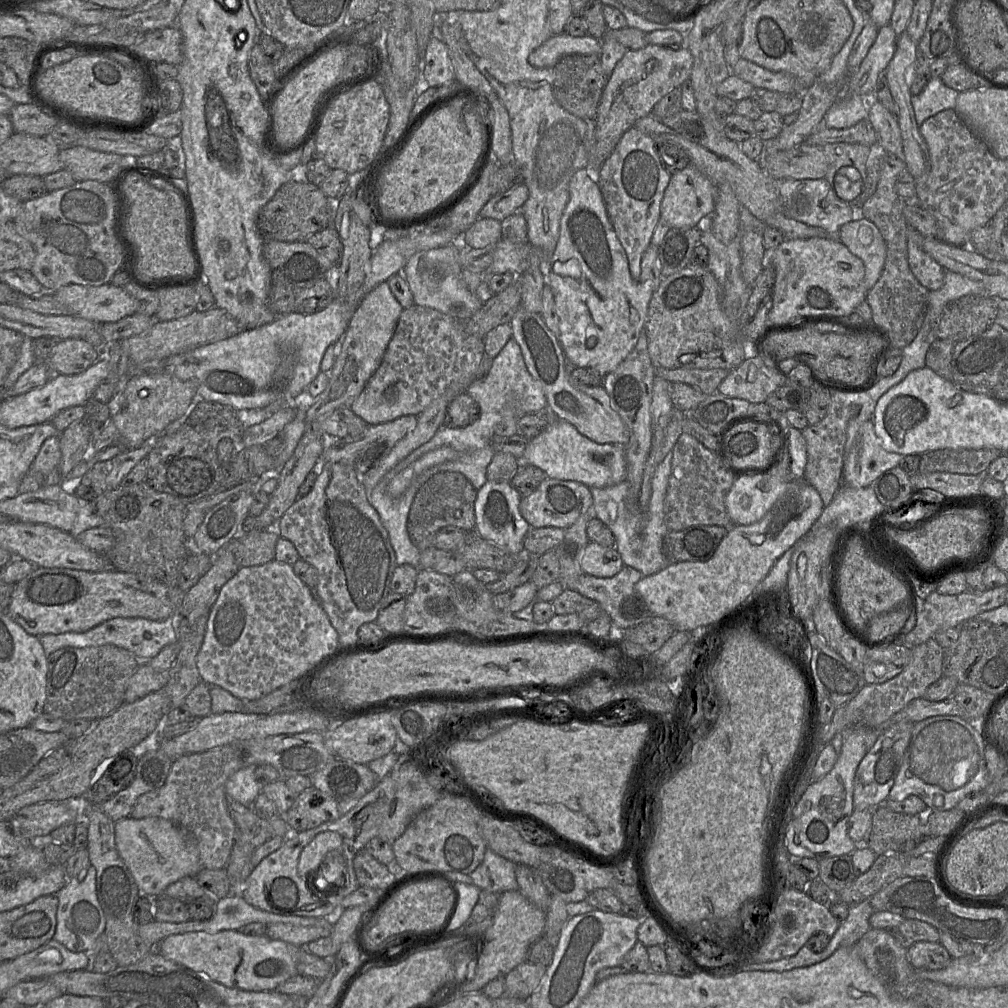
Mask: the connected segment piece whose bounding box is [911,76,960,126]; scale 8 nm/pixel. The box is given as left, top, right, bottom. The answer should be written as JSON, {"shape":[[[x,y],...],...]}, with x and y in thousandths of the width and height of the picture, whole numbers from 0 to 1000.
{"shape":[[[925,75],[917,89],[904,97],[910,123],[914,125],[930,112],[946,108],[951,92],[939,86],[934,76]]]}

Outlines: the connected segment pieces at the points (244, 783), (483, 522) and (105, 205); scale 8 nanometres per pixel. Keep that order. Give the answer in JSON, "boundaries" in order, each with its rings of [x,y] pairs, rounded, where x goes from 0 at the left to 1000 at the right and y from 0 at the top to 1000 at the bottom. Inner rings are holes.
{"boundaries":[[[[248,759],[233,766],[224,776],[225,788],[243,800],[250,800],[260,785],[253,771],[254,759]]],[[[486,477],[473,486],[470,499],[470,526],[481,536],[507,551],[519,551],[519,536],[528,524],[515,507],[517,496],[515,487],[503,477]]],[[[94,179],[77,180],[74,181],[72,184],[58,188],[46,190],[44,193],[38,196],[27,198],[22,201],[21,205],[19,206],[17,212],[13,217],[13,221],[16,224],[17,229],[24,236],[26,236],[34,245],[35,256],[32,265],[30,267],[30,270],[43,284],[44,286],[43,288],[56,289],[60,285],[67,282],[98,284],[105,281],[109,281],[111,274],[116,269],[119,269],[119,262],[121,258],[121,247],[118,240],[114,236],[111,228],[112,212],[113,212],[113,196],[108,185],[106,184],[106,182]]]]}

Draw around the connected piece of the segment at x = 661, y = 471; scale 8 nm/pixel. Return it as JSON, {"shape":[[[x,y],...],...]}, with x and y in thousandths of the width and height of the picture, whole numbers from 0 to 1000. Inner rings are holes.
{"shape":[[[667,448],[652,462],[647,478],[646,492],[640,506],[631,506],[624,501],[624,481],[621,475],[602,483],[585,483],[588,500],[587,510],[599,518],[610,533],[610,544],[616,550],[619,561],[626,562],[638,571],[653,568],[666,561],[657,548],[657,539],[665,527],[660,519],[659,502],[666,468]]]}

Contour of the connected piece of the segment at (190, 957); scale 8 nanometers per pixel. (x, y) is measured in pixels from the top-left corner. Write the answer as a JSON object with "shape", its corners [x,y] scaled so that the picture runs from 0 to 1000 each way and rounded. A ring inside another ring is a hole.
{"shape":[[[221,923],[214,926],[202,924],[174,927],[159,935],[158,944],[166,952],[173,953],[185,960],[227,980],[244,983],[271,983],[279,975],[296,966],[295,952],[298,940],[279,933],[270,933],[264,928],[243,928],[237,923]]]}

